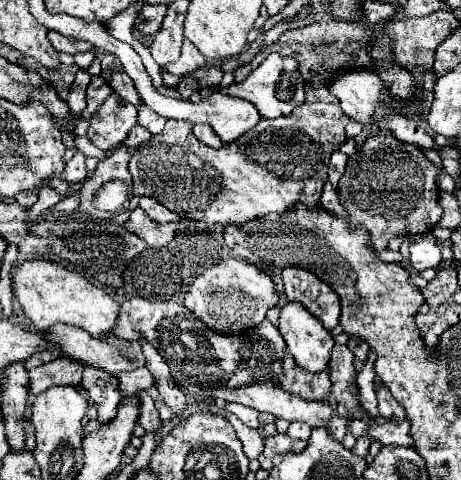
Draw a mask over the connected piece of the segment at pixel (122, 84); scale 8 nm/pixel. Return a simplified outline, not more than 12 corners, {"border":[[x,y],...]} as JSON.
{"border":[[113,72],[109,86],[123,100],[141,102],[133,80],[125,72]]}

